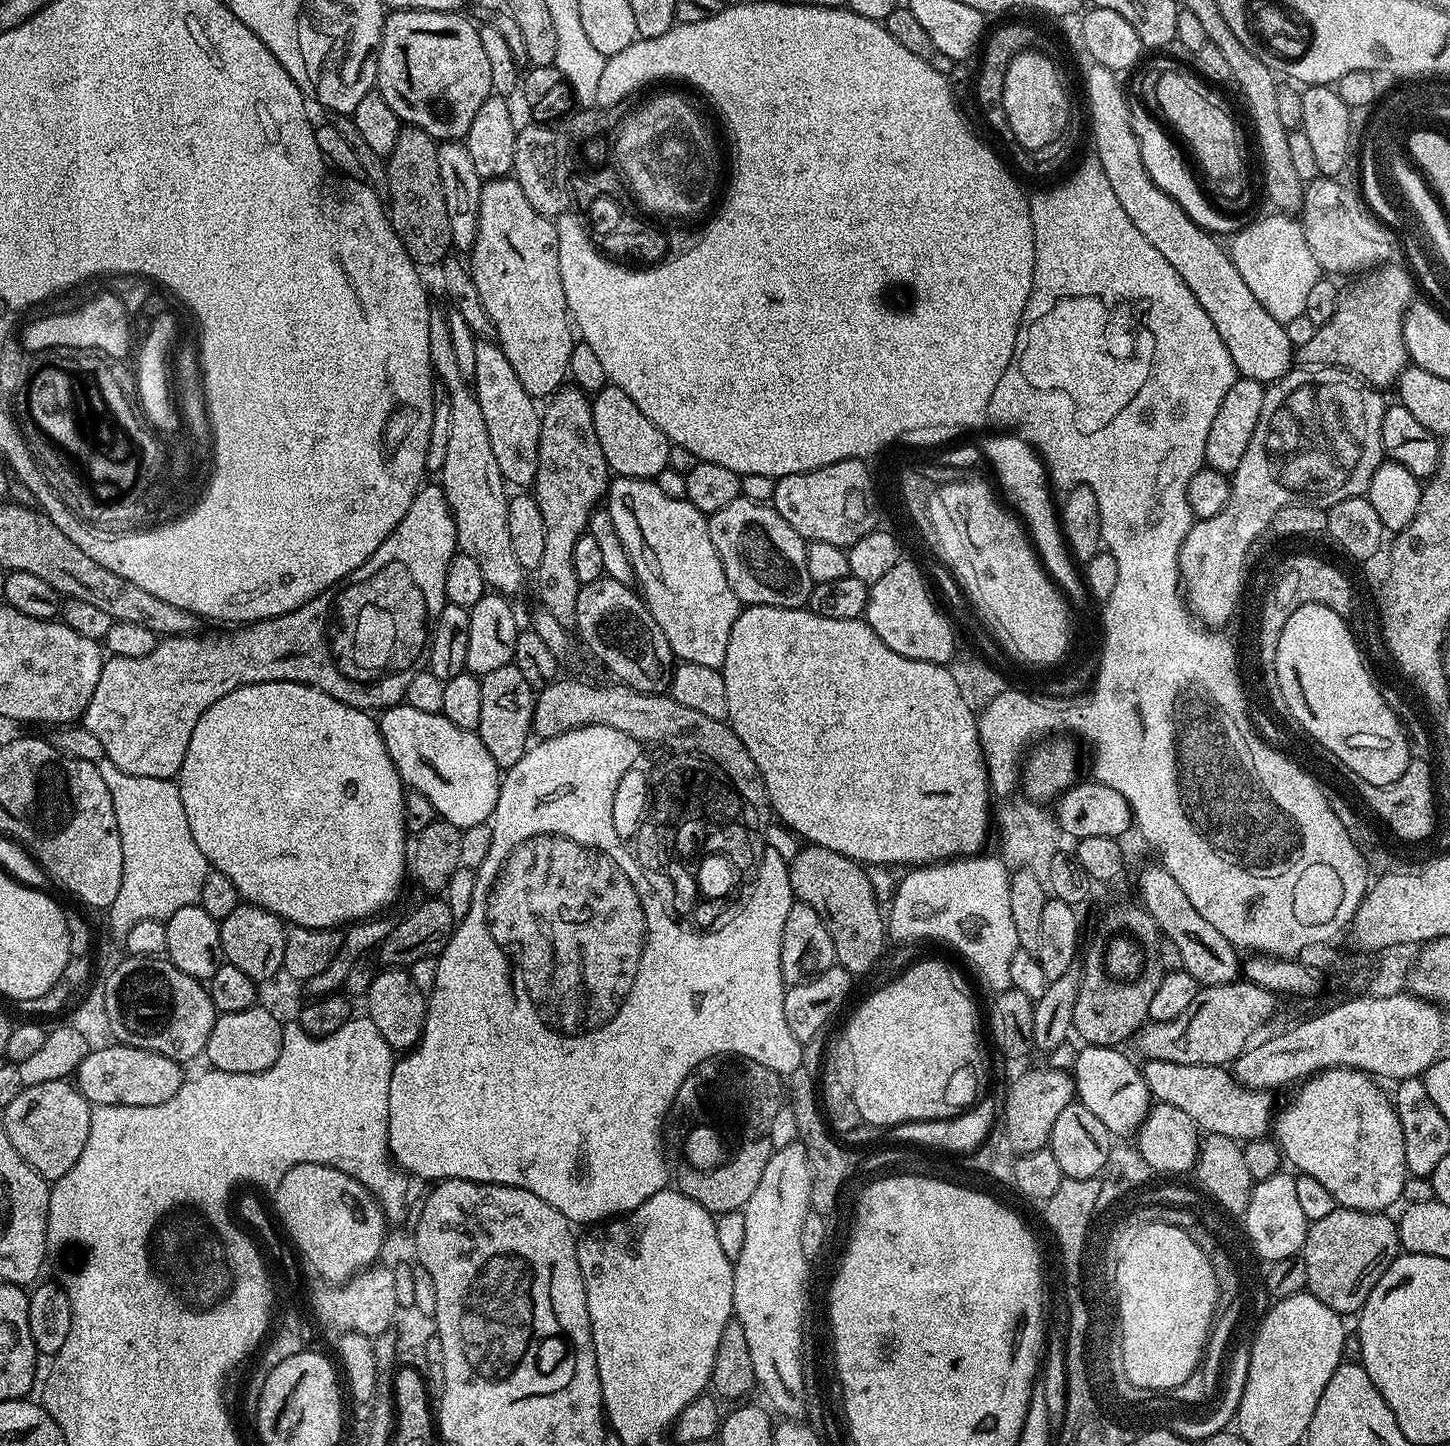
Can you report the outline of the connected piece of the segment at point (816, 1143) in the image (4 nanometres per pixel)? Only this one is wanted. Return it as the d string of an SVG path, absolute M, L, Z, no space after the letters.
M802 1066L794 1070L791 1076L787 1077L786 1096L794 1110L794 1118L798 1118L798 1130L812 1171L811 1211L829 1214L828 1212L835 1210L836 1199L839 1198L840 1191L843 1190L856 1160L842 1145L835 1144L831 1140L833 1137L830 1135L830 1129L818 1107L818 1084L814 1076L807 1072L807 1067Z

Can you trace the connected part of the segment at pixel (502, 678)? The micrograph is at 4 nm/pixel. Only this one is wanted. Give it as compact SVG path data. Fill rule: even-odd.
M515 663L506 666L498 666L498 670L490 670L490 674L480 677L482 686L482 715L478 717L479 732L486 750L490 750L490 758L501 770L507 770L522 758L530 747L530 739L533 735L532 719L534 718L534 706L536 705L536 692L522 678L522 670L518 670Z

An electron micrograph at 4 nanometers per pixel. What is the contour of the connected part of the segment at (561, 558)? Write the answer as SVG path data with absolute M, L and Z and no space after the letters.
M564 386L547 401L547 404L548 409L545 407L540 417L538 470L534 481L538 510L542 510L542 522L546 522L546 547L542 553L542 562L538 562L534 570L534 576L536 592L544 603L541 604L543 611L554 614L554 618L558 618L558 622L565 626L572 626L576 622L576 607L581 586L578 574L574 574L574 542L578 542L578 538L587 533L588 519L605 499L610 483L610 469L602 454L602 446L598 446L598 434L594 434L594 418L589 397L575 386Z

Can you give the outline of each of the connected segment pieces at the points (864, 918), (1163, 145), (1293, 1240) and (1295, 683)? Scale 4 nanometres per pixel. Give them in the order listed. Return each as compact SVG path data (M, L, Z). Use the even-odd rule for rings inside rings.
M808 844L791 857L788 865L793 897L801 904L818 910L818 918L826 922L826 930L834 938L836 964L853 974L868 972L880 960L886 941L886 916L880 912L872 880L856 861L834 850Z
M1139 98L1129 99L1128 109L1130 110L1130 122L1134 126L1134 134L1138 138L1138 146L1142 150L1142 162L1146 162L1146 170L1150 174L1150 178L1154 178L1156 185L1166 194L1170 194L1170 198L1174 198L1174 202L1178 202L1178 206L1182 206L1182 210L1186 210L1186 214L1191 220L1200 228L1206 229L1207 232L1213 234L1221 234L1220 232L1235 234L1239 232L1242 227L1241 221L1236 221L1232 216L1223 216L1204 197L1205 189L1203 187L1200 189L1196 185L1196 180L1192 177L1193 169L1186 159L1181 145L1170 135L1169 129L1153 113L1146 110L1146 106Z
M1291 1171L1275 1172L1270 1178L1253 1183L1250 1202L1242 1214L1244 1232L1252 1252L1261 1261L1271 1262L1278 1258L1290 1258L1304 1247L1310 1221L1302 1214L1294 1191L1296 1176ZM1264 1259L1264 1260L1263 1260Z
M1310 604L1299 606L1283 627L1278 638L1275 668L1278 686L1289 707L1290 714L1298 720L1313 740L1317 740L1330 752L1354 770L1360 779L1374 786L1393 784L1406 770L1409 755L1409 739L1405 735L1399 718L1392 712L1391 703L1380 693L1364 665L1365 653L1356 645L1347 619L1325 605Z

